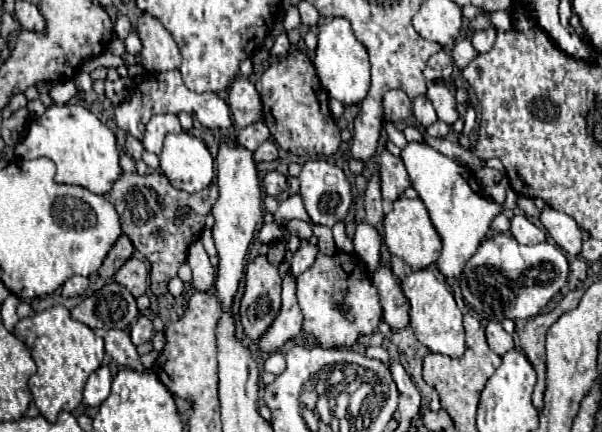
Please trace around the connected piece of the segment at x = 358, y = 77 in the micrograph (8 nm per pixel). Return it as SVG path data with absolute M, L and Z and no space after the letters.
M330 18L320 26L318 48L316 48L316 56L314 56L312 64L316 68L316 74L322 82L322 86L330 94L330 98L340 100L344 106L360 104L366 98L366 94L370 90L368 52L362 46L362 42L358 42L354 38L354 32L346 18Z

